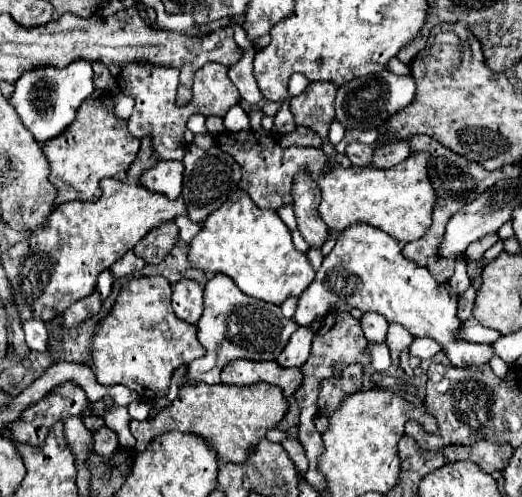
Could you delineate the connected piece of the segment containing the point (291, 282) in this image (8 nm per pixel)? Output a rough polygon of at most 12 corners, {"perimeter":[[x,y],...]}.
{"perimeter":[[241,190],[189,262],[277,306],[315,276],[277,212]]}

